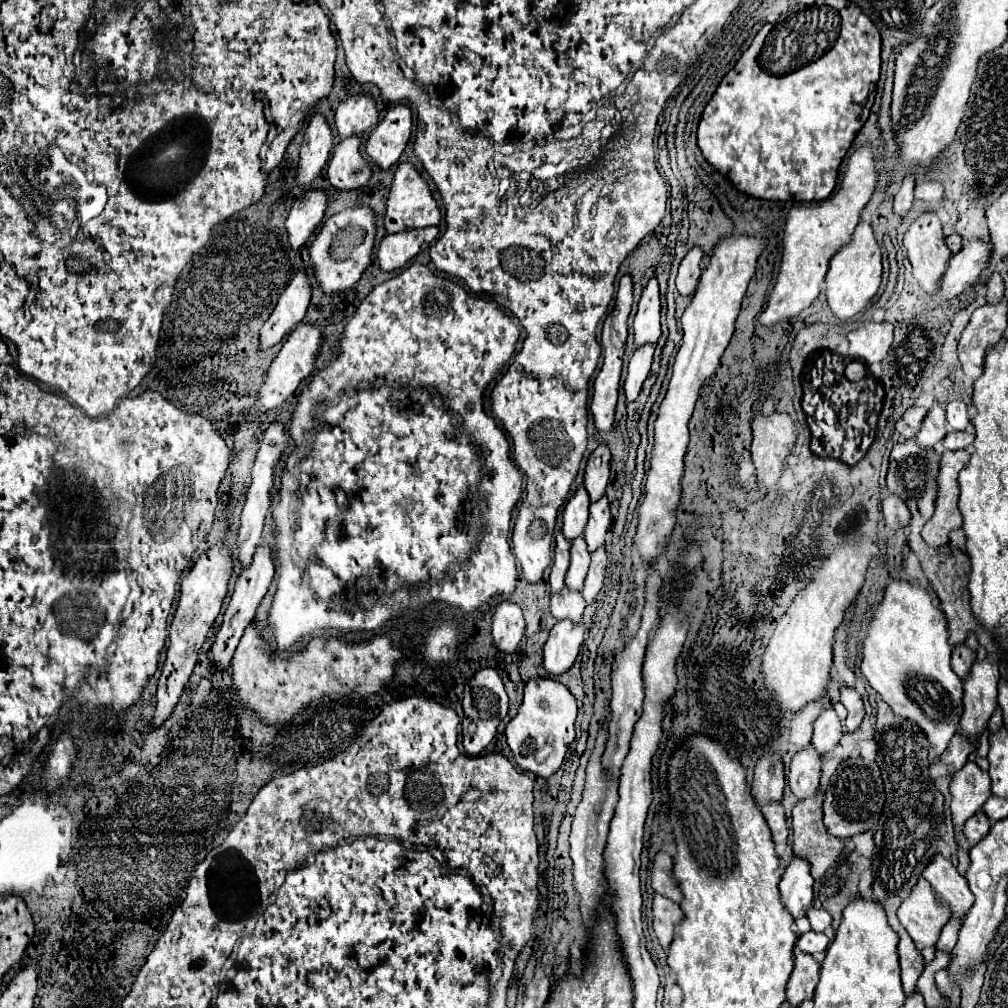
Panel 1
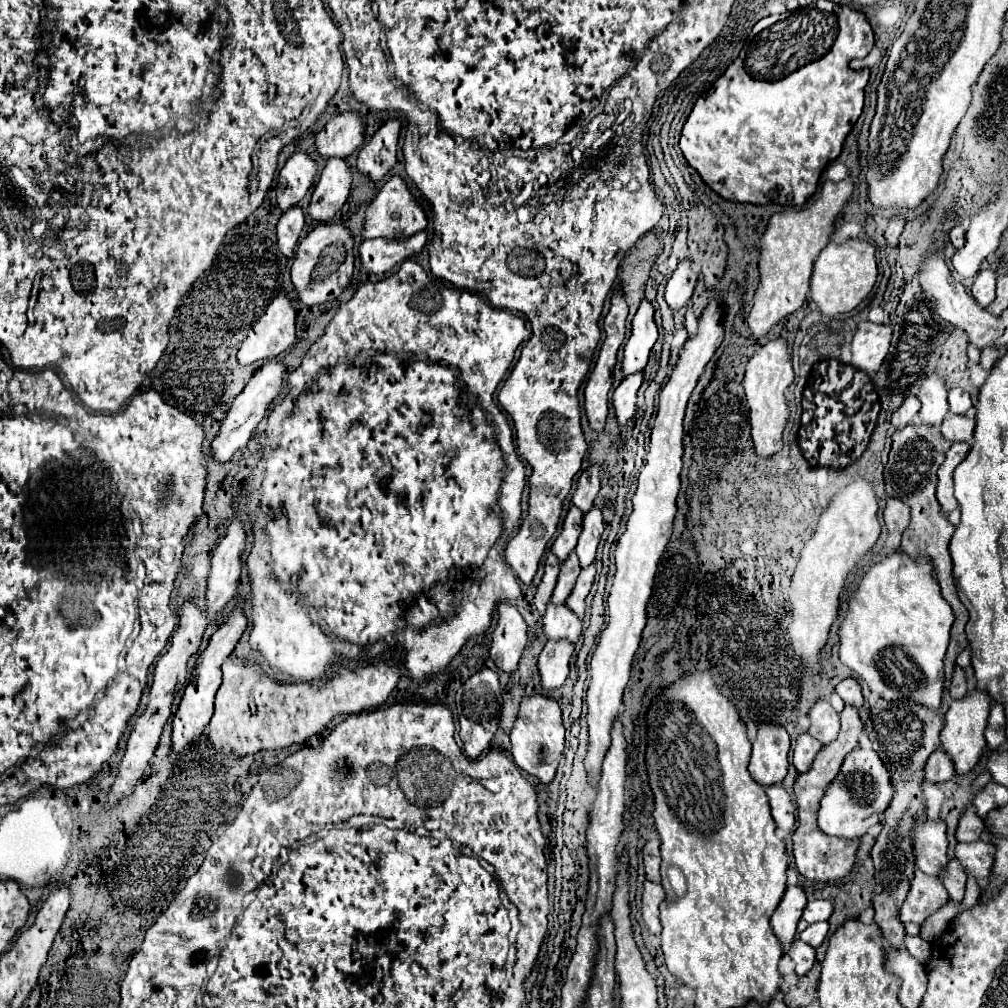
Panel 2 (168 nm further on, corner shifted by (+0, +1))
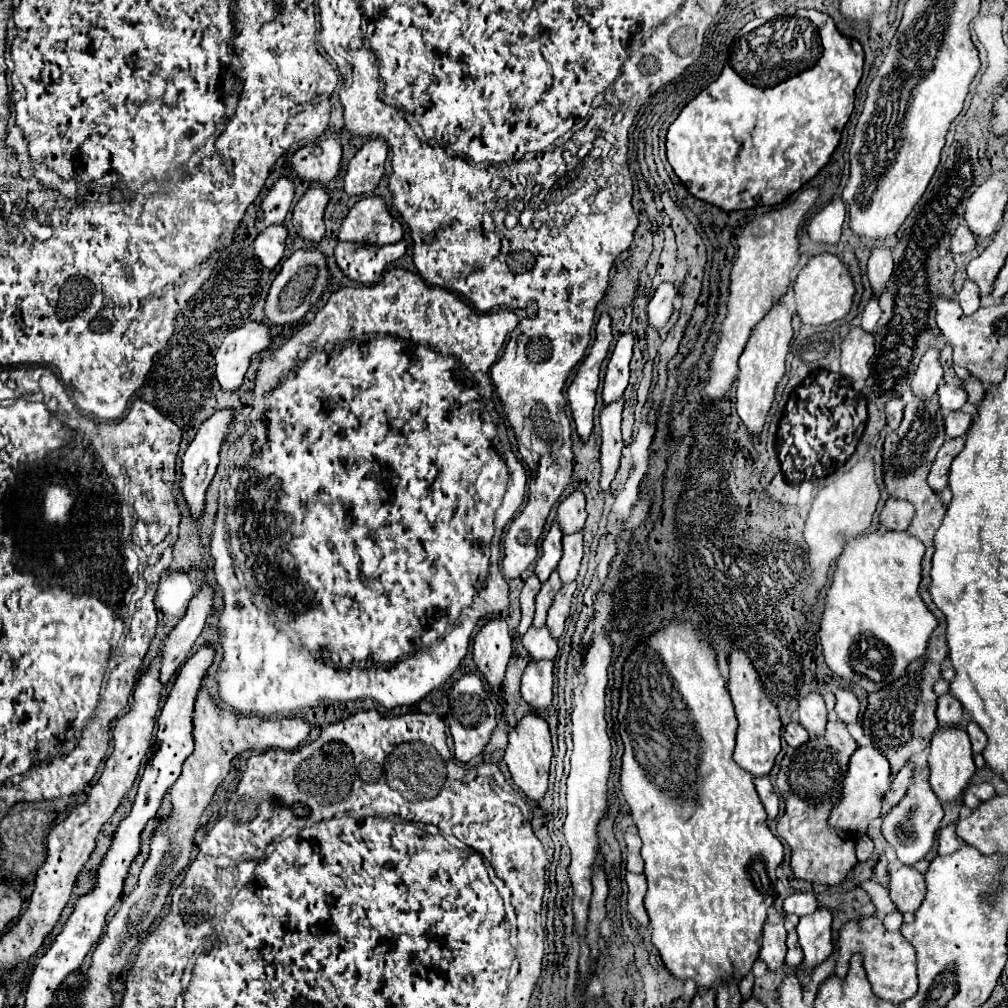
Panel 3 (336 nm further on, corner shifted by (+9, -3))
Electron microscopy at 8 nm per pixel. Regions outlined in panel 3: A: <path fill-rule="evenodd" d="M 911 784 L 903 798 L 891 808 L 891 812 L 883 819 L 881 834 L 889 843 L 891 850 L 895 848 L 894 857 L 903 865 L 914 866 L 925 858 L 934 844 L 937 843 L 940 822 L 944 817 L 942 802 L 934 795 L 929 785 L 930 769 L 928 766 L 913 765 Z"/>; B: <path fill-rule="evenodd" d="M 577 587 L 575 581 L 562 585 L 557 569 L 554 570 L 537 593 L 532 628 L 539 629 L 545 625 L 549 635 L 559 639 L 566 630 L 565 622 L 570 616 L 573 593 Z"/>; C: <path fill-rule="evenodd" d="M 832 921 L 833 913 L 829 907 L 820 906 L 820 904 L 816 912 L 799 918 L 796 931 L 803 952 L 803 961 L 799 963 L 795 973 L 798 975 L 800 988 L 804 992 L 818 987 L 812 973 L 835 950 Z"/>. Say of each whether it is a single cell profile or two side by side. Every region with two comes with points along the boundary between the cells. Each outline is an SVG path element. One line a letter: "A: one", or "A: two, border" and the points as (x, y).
A: one
B: two, border (562, 585), (549, 604), (545, 613), (544, 624)
C: one

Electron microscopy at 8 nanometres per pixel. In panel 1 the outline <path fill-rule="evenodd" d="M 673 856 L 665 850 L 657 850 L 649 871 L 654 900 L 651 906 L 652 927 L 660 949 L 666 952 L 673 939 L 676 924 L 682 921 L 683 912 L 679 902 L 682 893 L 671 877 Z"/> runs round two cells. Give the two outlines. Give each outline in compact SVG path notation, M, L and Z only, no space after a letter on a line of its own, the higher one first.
M657 850L653 864L649 871L654 892L662 894L668 899L679 903L682 901L682 893L674 878L671 877L671 868L673 866L673 856L666 853L665 850Z
M653 893L654 900L651 906L652 927L658 940L660 949L666 952L673 939L673 931L676 924L682 921L683 912L680 904L664 897L660 893Z

